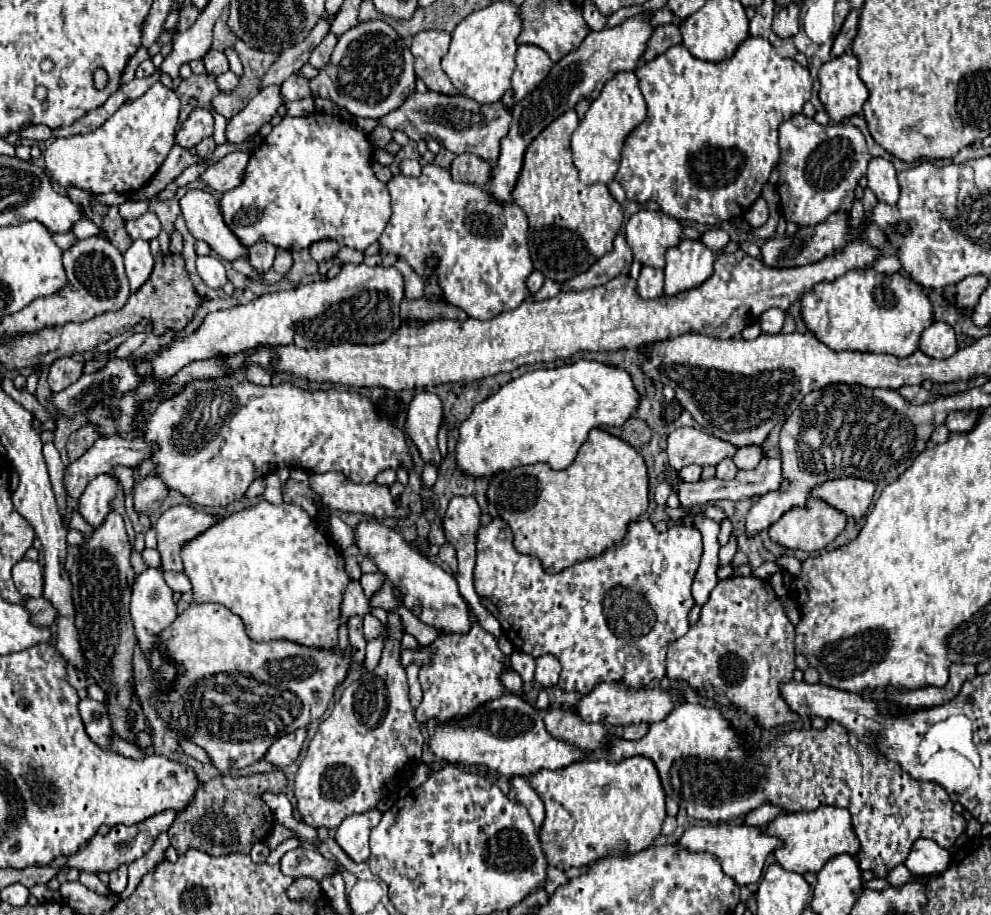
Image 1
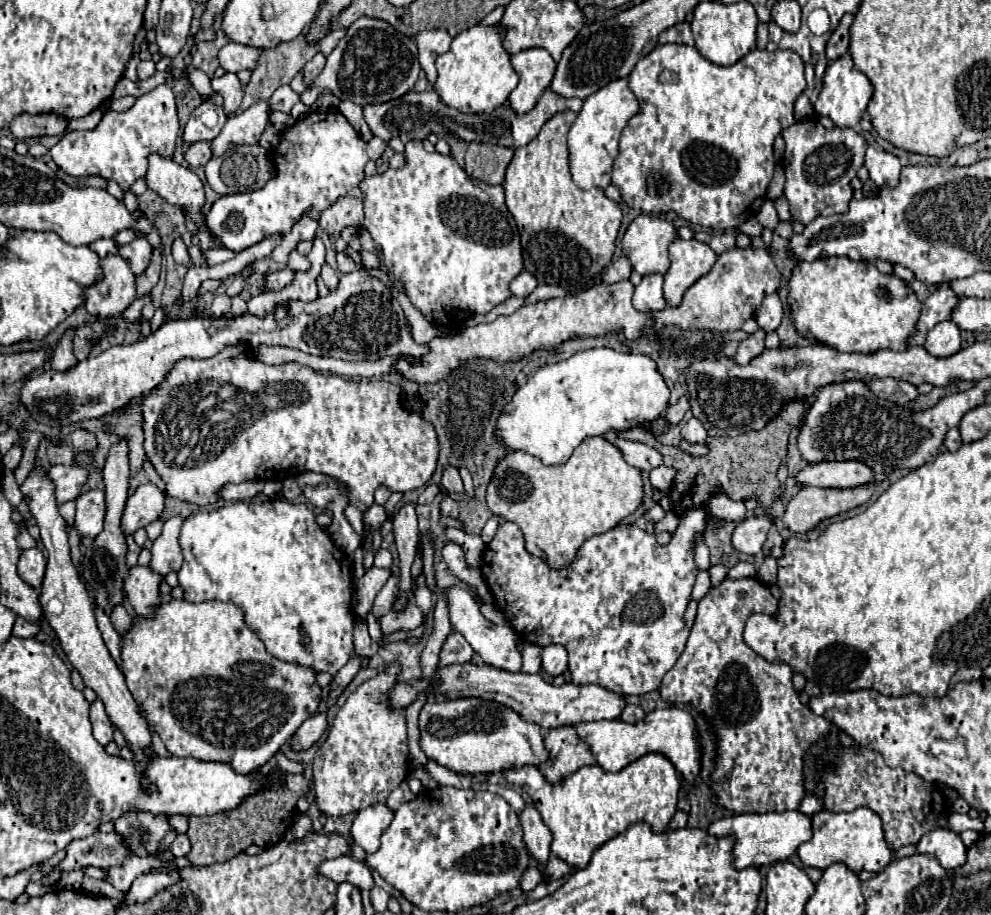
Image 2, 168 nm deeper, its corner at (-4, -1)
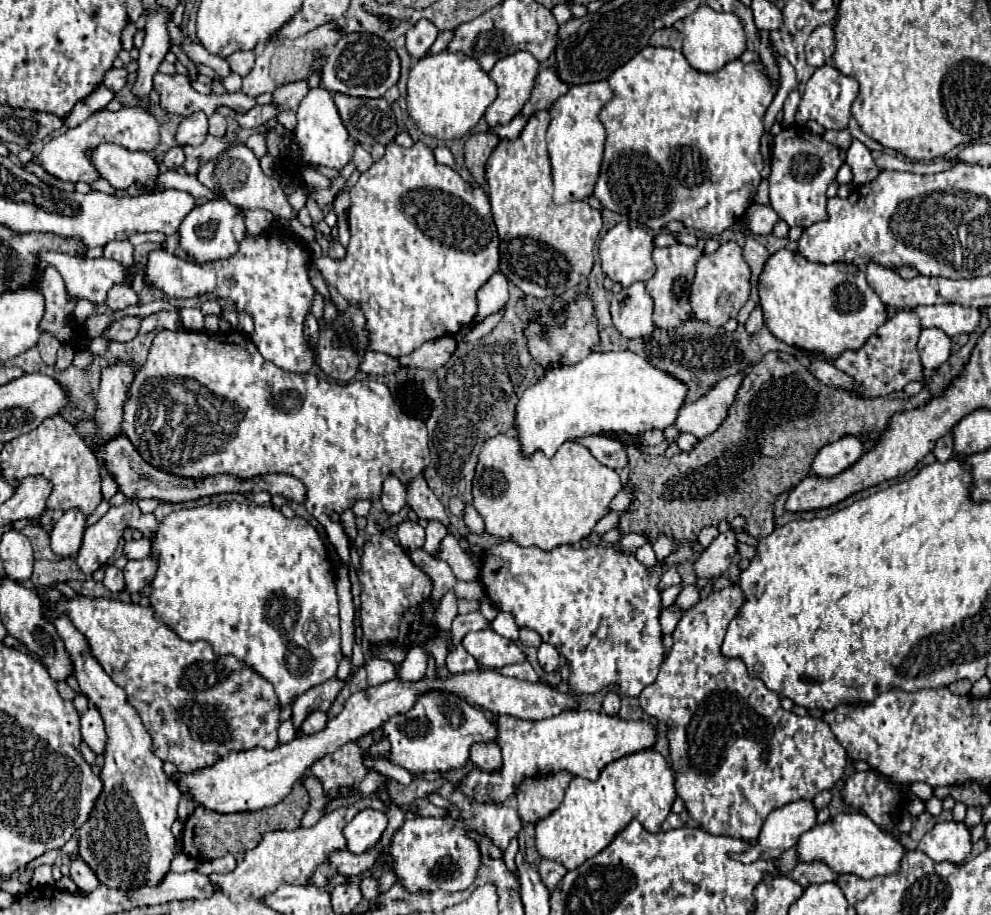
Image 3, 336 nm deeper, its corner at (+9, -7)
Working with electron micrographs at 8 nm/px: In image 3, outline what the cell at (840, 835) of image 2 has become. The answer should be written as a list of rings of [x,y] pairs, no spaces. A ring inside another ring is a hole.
[[[839,813],[839,815],[831,817],[827,823],[815,825],[807,833],[803,833],[797,843],[799,861],[803,861],[803,863],[821,861],[821,863],[827,863],[839,875],[853,873],[863,879],[899,873],[899,861],[901,861],[903,853],[905,853],[905,849],[901,847],[901,843],[893,835],[883,833],[863,813]]]

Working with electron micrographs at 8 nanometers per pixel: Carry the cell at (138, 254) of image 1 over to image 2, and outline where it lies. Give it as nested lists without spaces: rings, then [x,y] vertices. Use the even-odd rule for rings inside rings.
[[[136,239],[132,243],[126,243],[118,249],[118,255],[124,257],[132,269],[134,275],[140,275],[148,263],[150,263],[150,257],[152,257],[152,247],[146,239]]]

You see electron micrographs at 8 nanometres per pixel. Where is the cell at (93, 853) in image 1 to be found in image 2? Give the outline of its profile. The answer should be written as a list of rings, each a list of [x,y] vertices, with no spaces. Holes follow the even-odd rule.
[[[96,831],[90,837],[76,839],[68,845],[68,855],[66,859],[58,865],[58,869],[82,869],[82,867],[112,867],[112,865],[122,865],[124,859],[128,857],[126,845],[122,843],[122,837],[118,833],[100,833]]]

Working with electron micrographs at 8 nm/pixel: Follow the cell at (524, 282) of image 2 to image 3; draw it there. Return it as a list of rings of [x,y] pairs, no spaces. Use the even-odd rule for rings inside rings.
[[[495,273],[487,285],[483,285],[483,289],[479,291],[479,309],[477,309],[477,317],[475,321],[483,321],[487,315],[497,313],[507,301],[509,301],[509,281],[503,273]]]

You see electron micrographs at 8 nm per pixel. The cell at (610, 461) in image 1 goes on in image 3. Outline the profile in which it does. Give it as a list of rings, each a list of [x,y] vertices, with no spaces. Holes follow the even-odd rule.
[[[493,437],[485,441],[479,463],[473,479],[473,507],[485,521],[485,531],[499,539],[511,539],[521,547],[539,547],[543,551],[551,551],[559,545],[571,545],[585,539],[593,527],[609,513],[609,503],[621,489],[619,475],[601,465],[587,447],[577,441],[565,441],[555,457],[547,459],[543,453],[535,453],[535,457],[525,459],[519,453],[519,443],[515,437]]]

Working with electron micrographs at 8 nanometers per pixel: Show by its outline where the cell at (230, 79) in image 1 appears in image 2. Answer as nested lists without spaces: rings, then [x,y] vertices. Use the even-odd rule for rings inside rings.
[[[226,73],[222,77],[212,79],[212,89],[224,97],[224,113],[234,115],[242,101],[242,85],[234,73]]]

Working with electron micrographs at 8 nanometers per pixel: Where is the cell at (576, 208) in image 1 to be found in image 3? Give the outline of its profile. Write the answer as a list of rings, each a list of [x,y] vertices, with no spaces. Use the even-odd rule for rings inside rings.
[[[537,111],[527,121],[523,133],[515,141],[499,141],[495,151],[487,161],[487,185],[489,185],[489,201],[493,219],[497,225],[497,233],[501,239],[501,273],[507,275],[511,283],[515,283],[523,293],[531,297],[551,297],[563,295],[573,289],[581,281],[585,281],[593,269],[593,247],[597,235],[603,227],[603,217],[599,209],[589,207],[589,203],[573,201],[565,205],[553,203],[553,179],[551,179],[551,161],[547,153],[545,133],[549,129],[551,115],[549,111]]]

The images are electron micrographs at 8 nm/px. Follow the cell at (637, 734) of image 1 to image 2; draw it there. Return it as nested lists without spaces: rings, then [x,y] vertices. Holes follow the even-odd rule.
[[[626,705],[624,711],[622,711],[622,715],[620,715],[620,719],[626,721],[626,723],[636,723],[636,721],[640,721],[644,715],[646,715],[646,713],[644,713],[638,705]]]

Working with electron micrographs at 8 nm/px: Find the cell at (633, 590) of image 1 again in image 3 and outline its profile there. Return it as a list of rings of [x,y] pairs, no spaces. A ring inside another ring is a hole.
[[[501,541],[483,551],[477,579],[491,603],[499,611],[511,613],[519,629],[533,629],[545,643],[551,643],[559,655],[565,657],[571,671],[567,681],[571,691],[591,695],[605,687],[615,687],[621,695],[639,697],[639,693],[655,681],[667,659],[659,623],[661,591],[657,585],[661,577],[663,565],[649,569],[639,563],[633,551],[621,551],[611,545],[589,545],[585,549],[559,545],[553,551],[541,551],[537,547],[519,547],[513,541]]]

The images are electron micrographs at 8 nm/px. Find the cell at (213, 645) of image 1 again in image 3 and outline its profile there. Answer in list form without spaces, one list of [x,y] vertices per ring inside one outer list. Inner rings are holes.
[[[77,595],[75,599],[59,603],[57,611],[69,615],[73,625],[87,637],[91,653],[105,673],[125,689],[129,703],[137,709],[151,735],[153,753],[163,761],[171,761],[181,773],[213,765],[233,751],[249,751],[255,747],[275,749],[279,745],[277,729],[281,725],[281,705],[273,685],[251,665],[233,655],[217,655],[209,641],[183,641],[169,625],[155,617],[153,607]]]

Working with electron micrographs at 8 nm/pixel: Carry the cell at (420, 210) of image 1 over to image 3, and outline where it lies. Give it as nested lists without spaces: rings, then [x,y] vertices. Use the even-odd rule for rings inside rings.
[[[417,141],[409,149],[397,143],[387,145],[383,159],[361,173],[349,195],[351,243],[347,255],[343,261],[321,257],[315,265],[347,301],[363,303],[367,329],[371,331],[371,351],[403,357],[427,341],[455,335],[463,325],[473,323],[477,293],[499,271],[499,235],[487,193],[481,187],[471,187],[451,167],[437,163],[431,147]]]

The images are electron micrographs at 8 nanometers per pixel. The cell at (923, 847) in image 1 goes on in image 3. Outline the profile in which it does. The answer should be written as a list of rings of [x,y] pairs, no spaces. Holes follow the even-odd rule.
[[[949,821],[949,823],[939,823],[935,825],[921,841],[919,841],[919,849],[923,853],[927,853],[933,861],[941,863],[941,861],[949,861],[953,865],[959,865],[971,851],[971,833],[969,829],[965,827],[965,823],[955,823],[955,821]]]

